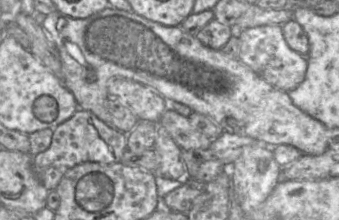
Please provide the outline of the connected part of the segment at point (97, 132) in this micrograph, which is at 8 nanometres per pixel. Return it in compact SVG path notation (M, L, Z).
M78 108L69 119L54 128L49 148L33 156L33 170L48 191L55 190L65 172L80 163L120 163L127 150L126 138L125 133L107 125L93 113Z

